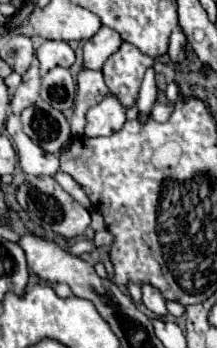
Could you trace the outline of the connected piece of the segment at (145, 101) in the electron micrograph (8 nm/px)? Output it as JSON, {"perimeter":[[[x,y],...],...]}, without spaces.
{"perimeter":[[[150,67],[144,75],[144,81],[142,81],[142,87],[140,87],[140,95],[138,95],[138,111],[140,111],[140,117],[146,119],[152,105],[156,101],[156,83],[154,83],[154,69]]]}

